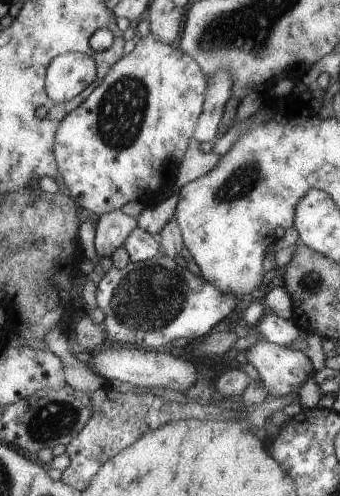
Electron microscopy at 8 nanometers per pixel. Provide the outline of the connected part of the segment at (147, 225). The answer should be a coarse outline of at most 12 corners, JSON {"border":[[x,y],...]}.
{"border":[[180,194],[144,207],[138,226],[160,236],[175,220]]}

